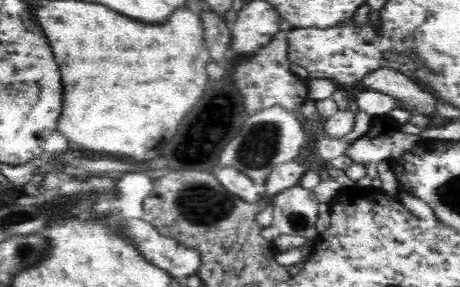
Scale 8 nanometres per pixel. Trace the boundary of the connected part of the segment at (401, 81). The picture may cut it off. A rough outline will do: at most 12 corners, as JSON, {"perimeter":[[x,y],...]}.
{"perimeter":[[381,67],[360,83],[397,98],[412,115],[444,122],[437,99],[397,69]]}

